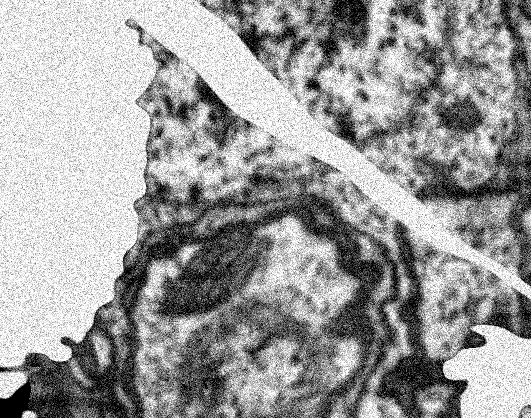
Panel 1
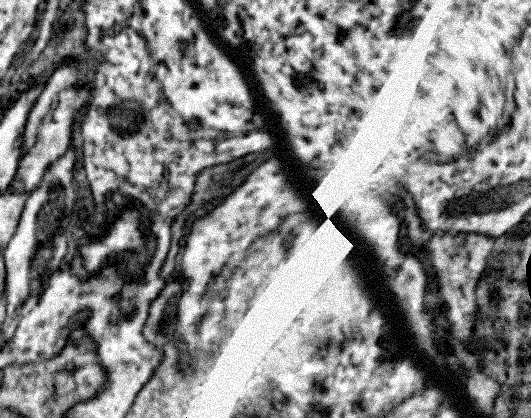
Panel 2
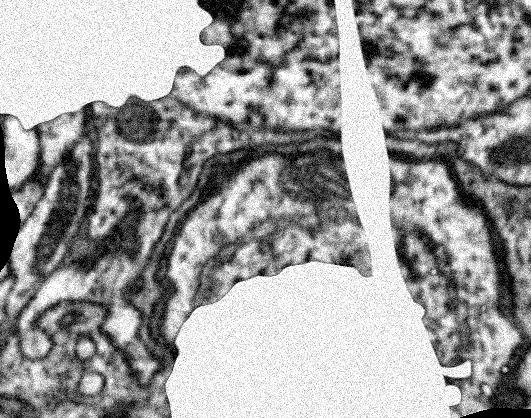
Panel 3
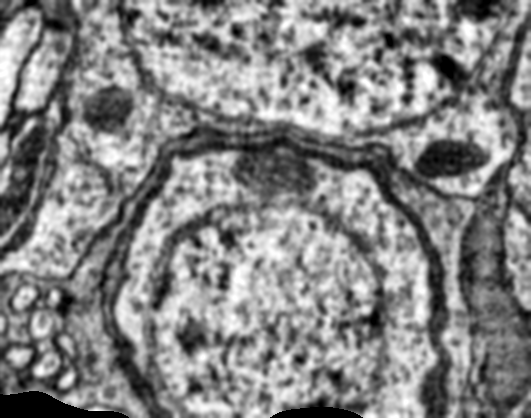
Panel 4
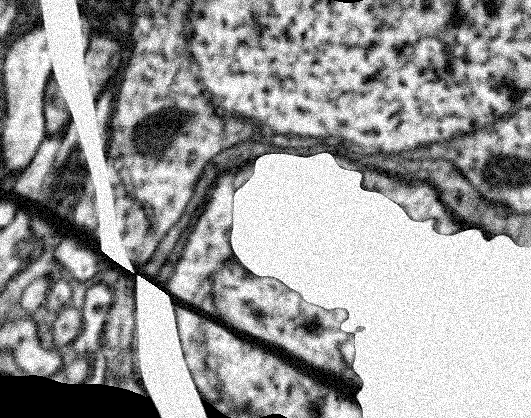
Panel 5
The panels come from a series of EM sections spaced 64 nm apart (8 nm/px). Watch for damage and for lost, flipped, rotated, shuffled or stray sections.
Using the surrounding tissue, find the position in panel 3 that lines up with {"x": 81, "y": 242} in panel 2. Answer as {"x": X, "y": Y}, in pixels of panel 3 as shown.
{"x": 80, "y": 246}

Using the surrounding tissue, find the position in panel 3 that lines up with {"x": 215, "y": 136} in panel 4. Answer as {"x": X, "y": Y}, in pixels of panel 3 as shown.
{"x": 256, "y": 142}

